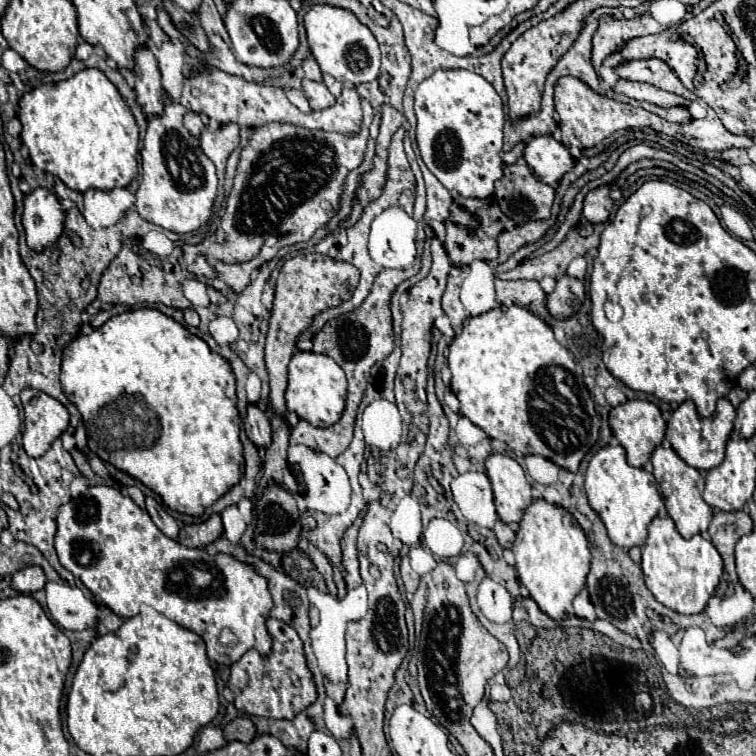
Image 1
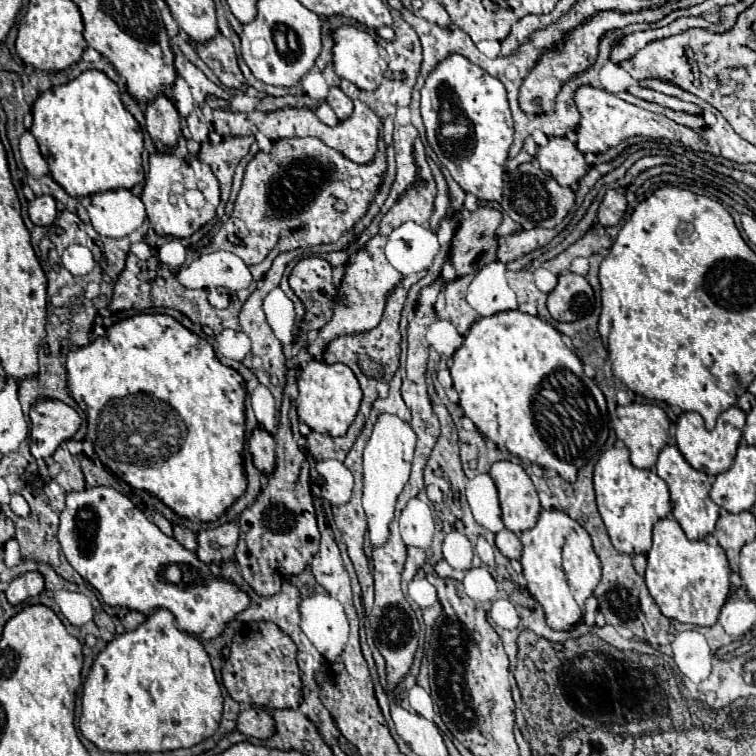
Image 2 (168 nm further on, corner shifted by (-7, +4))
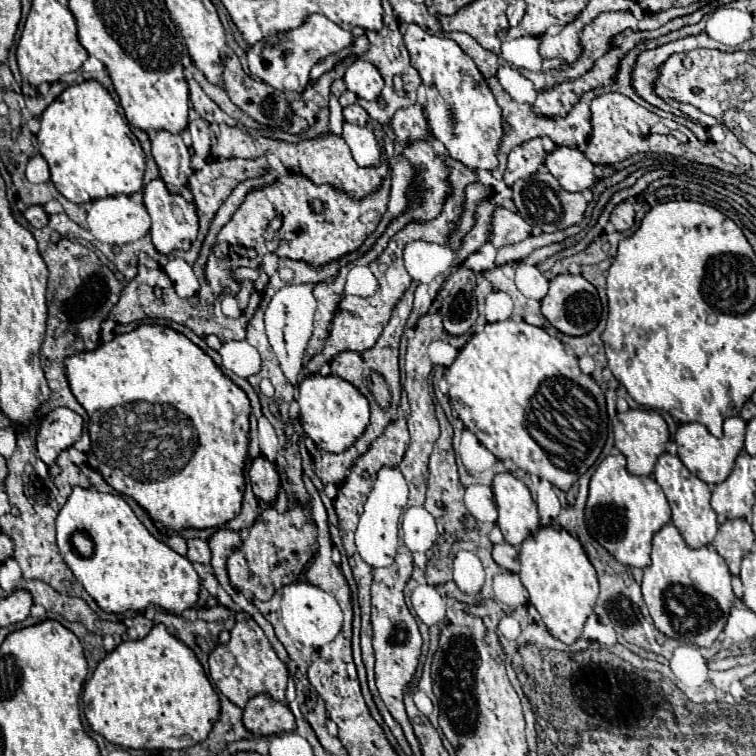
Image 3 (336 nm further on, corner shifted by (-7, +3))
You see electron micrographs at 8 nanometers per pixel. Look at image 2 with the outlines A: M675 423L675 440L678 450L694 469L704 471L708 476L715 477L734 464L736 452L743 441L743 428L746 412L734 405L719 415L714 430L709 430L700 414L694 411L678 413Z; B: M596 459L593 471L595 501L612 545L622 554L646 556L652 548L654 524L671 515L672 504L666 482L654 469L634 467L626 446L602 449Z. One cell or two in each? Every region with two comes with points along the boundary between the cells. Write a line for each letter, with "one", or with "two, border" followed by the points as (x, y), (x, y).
A: one
B: one

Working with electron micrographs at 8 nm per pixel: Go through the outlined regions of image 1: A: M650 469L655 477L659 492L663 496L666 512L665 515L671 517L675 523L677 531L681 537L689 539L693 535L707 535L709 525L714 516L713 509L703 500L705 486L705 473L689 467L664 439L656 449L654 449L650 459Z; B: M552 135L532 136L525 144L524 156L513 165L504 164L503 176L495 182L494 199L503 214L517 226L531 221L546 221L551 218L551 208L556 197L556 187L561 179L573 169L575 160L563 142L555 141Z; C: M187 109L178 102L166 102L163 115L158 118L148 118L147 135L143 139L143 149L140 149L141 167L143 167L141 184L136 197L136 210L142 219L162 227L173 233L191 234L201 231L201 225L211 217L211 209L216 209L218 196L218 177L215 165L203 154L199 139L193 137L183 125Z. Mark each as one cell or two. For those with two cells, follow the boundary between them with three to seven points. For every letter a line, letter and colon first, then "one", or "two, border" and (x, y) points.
A: one
B: two, border (524, 157), (528, 168), (543, 182), (555, 188)
C: one

